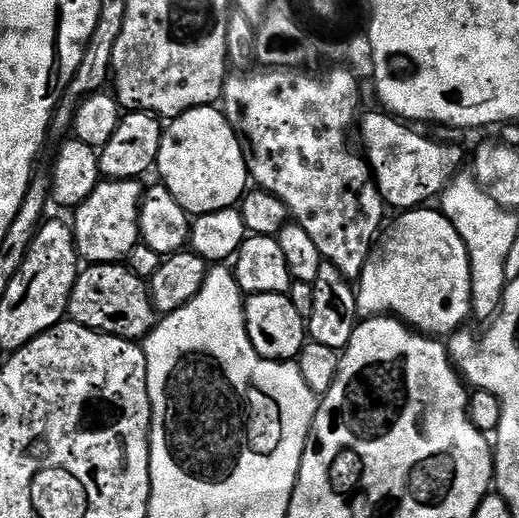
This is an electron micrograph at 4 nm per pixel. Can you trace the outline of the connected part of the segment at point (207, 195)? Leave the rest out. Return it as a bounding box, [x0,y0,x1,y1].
[158,105,249,217]

